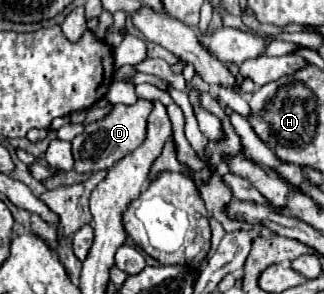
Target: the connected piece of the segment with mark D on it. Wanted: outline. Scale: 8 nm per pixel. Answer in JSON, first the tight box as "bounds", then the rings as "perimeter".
{"bounds":[73,100,153,174],"perimeter":[[[137,100],[131,106],[113,104],[111,112],[103,120],[87,124],[83,134],[79,134],[73,140],[73,158],[75,158],[73,170],[79,174],[93,174],[95,170],[107,170],[113,166],[113,162],[119,162],[121,158],[131,154],[135,148],[139,148],[145,140],[147,120],[151,110],[153,110],[151,100]]]}

